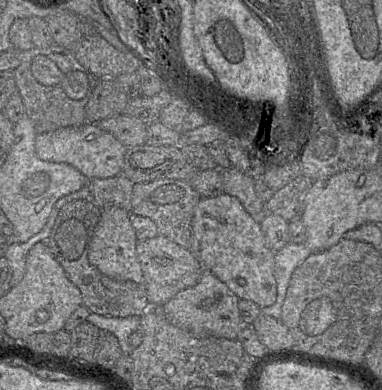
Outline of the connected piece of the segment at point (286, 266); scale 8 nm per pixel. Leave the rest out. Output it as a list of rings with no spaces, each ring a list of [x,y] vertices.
[[[293,242],[287,243],[275,252],[274,276],[277,283],[277,299],[272,306],[261,308],[262,314],[281,319],[282,306],[292,274],[297,266],[312,253],[305,243]]]

